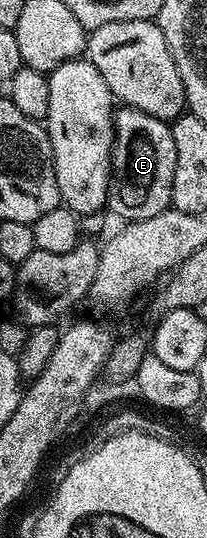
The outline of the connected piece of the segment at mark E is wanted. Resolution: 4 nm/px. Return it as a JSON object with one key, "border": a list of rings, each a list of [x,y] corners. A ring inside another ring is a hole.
{"border":[[[122,105],[113,116],[113,160],[109,175],[108,213],[118,214],[126,223],[151,220],[159,212],[170,209],[175,180],[175,140],[172,125],[164,118]]]}

